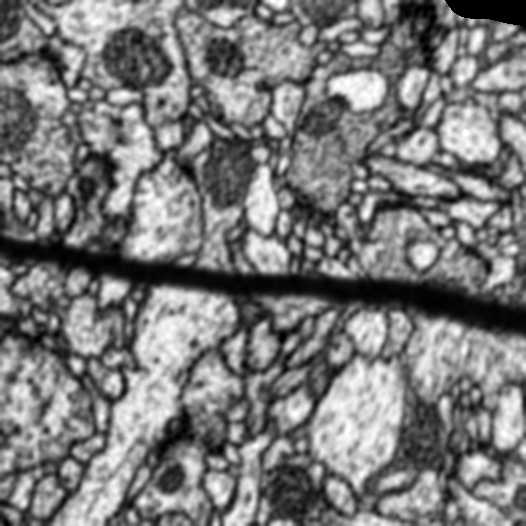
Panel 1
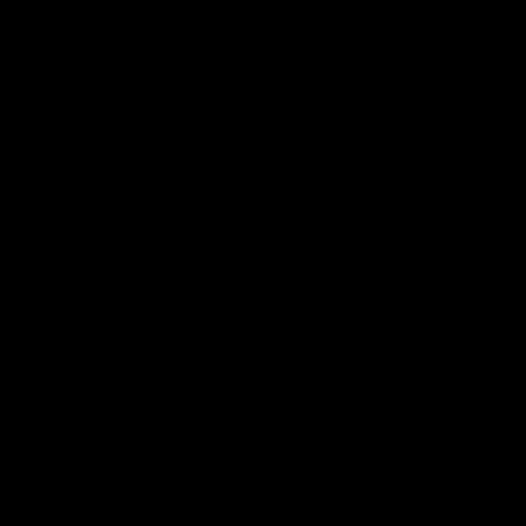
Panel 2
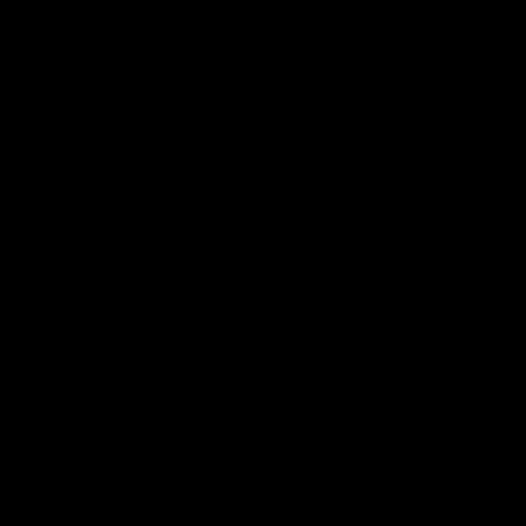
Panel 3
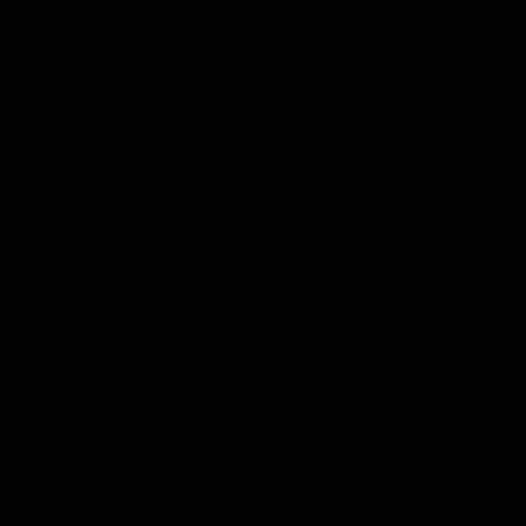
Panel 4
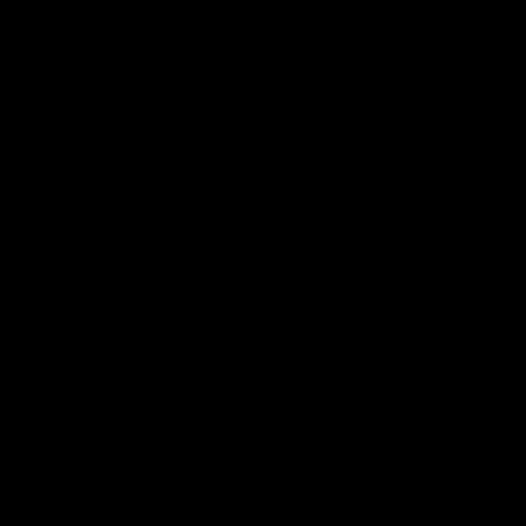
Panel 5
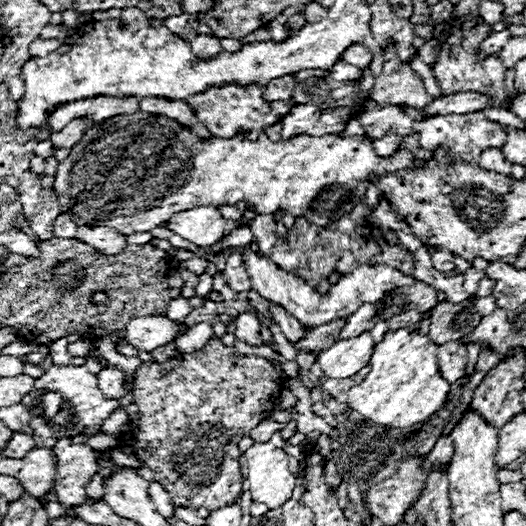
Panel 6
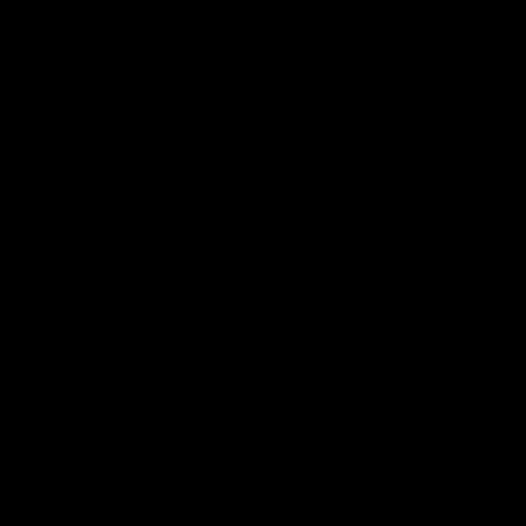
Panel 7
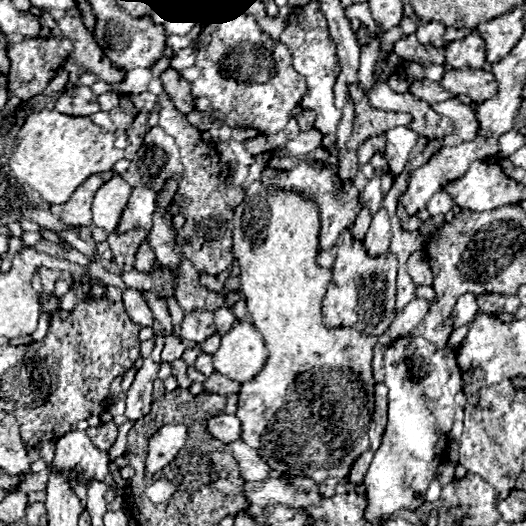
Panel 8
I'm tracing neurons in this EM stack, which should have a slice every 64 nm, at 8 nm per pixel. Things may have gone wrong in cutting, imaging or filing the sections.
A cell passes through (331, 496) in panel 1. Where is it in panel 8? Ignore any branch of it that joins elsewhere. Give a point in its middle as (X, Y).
(79, 102)

